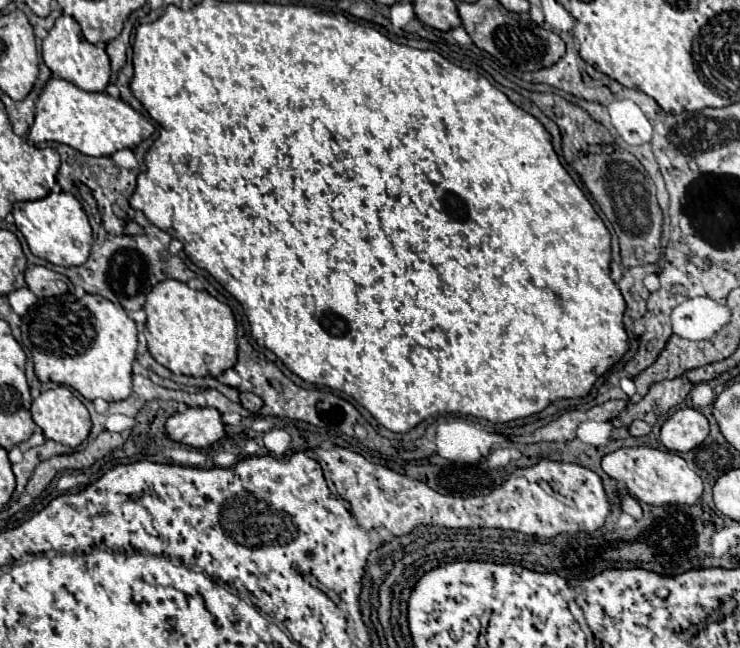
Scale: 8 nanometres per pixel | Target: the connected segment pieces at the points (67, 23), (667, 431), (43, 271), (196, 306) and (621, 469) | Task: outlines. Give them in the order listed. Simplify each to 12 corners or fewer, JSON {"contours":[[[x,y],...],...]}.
{"contours":[[[63,14],[43,40],[53,76],[105,92],[111,60]],[[681,408],[661,426],[661,442],[689,452],[707,436],[709,420]],[[45,266],[25,272],[27,288],[37,296],[61,296],[69,278]],[[179,280],[149,292],[145,338],[171,372],[235,366],[235,318]],[[643,446],[601,466],[649,506],[695,506],[703,480],[679,454]]]}

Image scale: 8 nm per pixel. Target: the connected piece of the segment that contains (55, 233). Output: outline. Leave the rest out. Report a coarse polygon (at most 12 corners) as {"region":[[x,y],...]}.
{"region":[[67,192],[13,204],[31,252],[81,266],[93,234]]}

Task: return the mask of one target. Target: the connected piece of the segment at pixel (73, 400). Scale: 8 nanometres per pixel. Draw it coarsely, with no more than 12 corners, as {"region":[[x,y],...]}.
{"region":[[67,386],[41,392],[31,416],[45,438],[69,448],[91,430]]}

